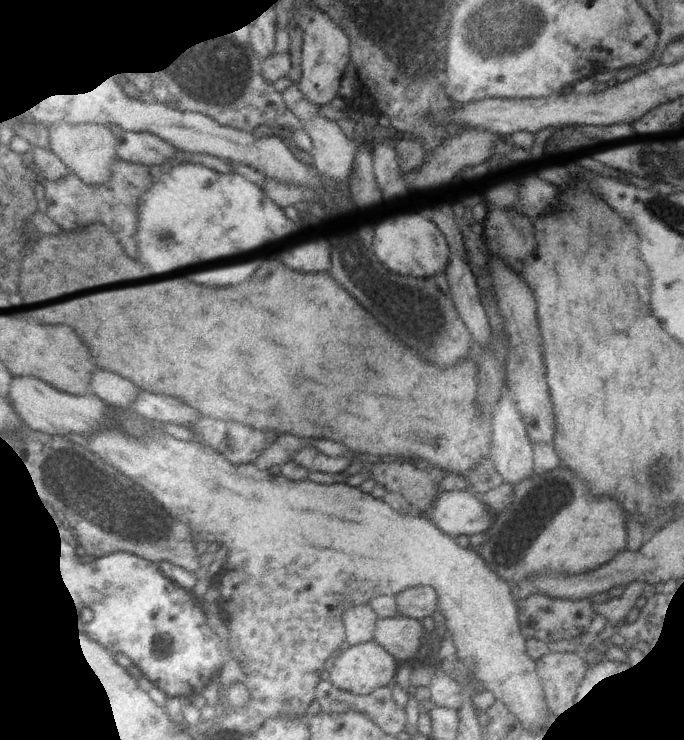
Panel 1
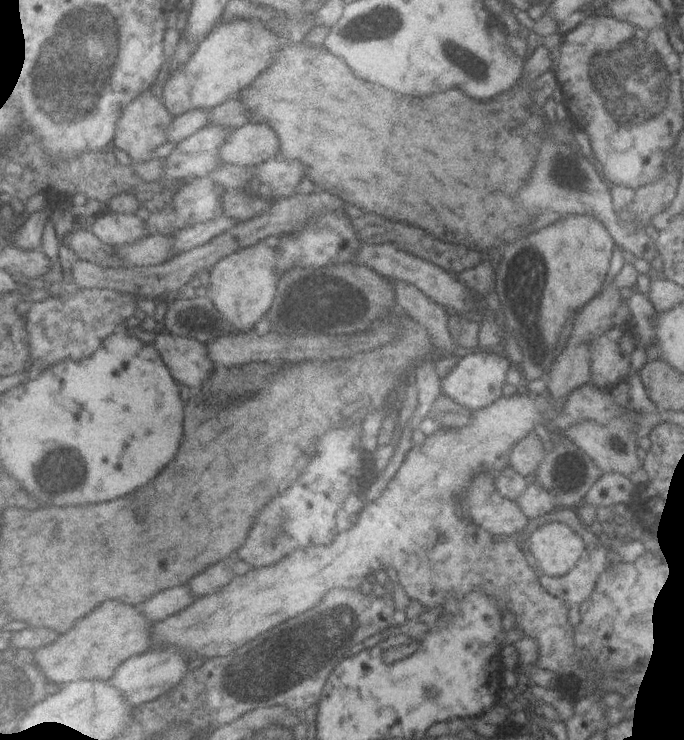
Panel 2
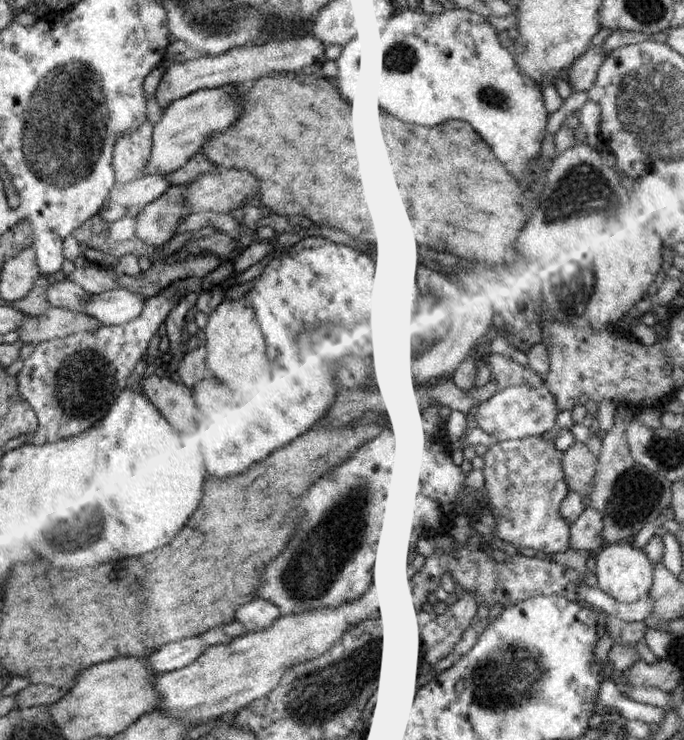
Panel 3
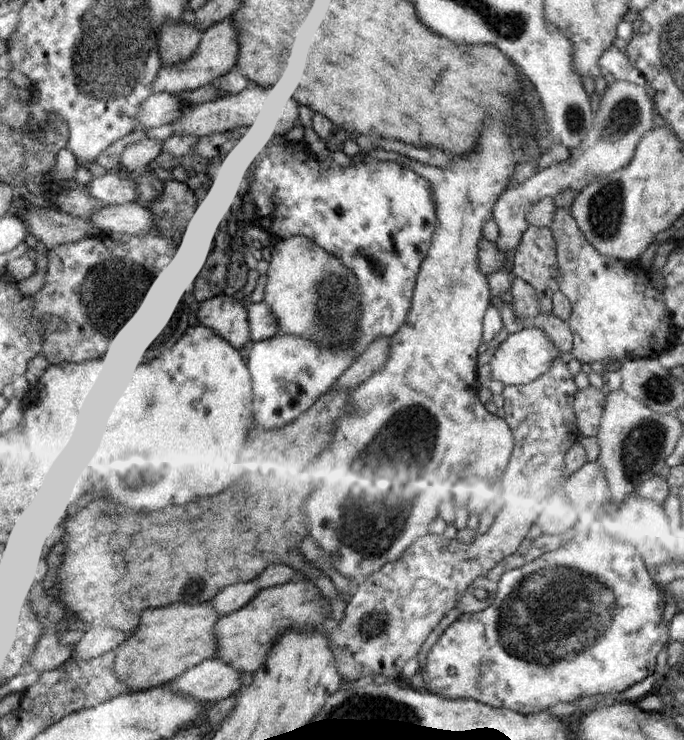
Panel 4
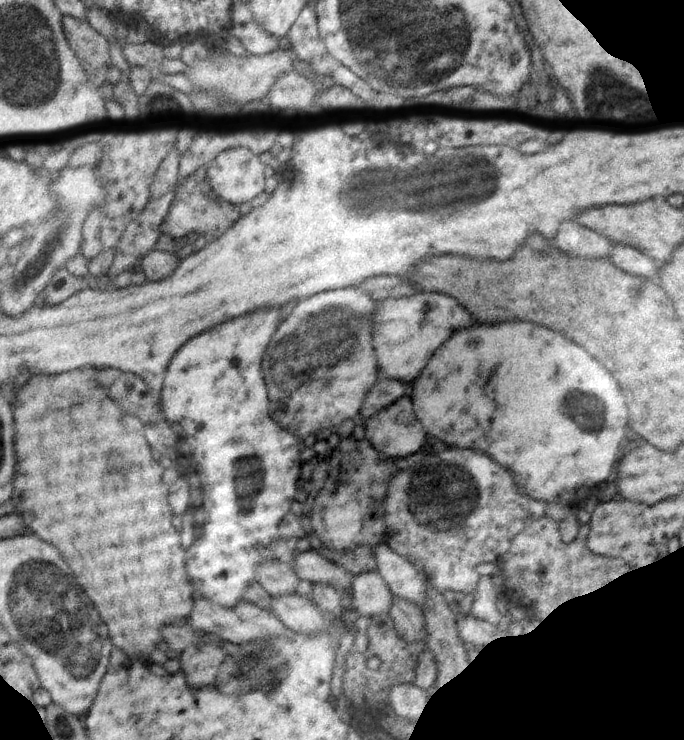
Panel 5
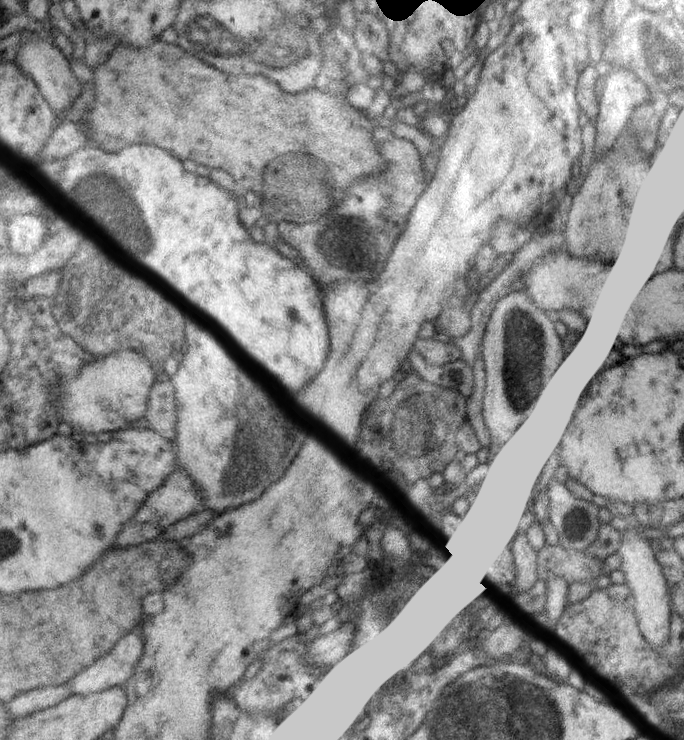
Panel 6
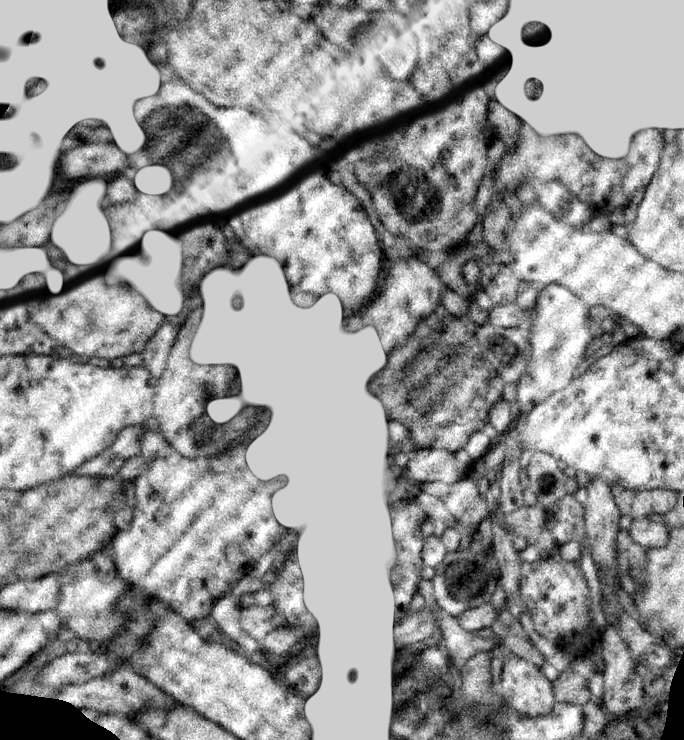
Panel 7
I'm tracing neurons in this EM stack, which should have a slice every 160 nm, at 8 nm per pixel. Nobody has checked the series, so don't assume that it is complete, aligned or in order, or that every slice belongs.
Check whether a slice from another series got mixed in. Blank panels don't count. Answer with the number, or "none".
none

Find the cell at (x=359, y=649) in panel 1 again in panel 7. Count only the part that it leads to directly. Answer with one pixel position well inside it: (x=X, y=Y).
(x=524, y=688)

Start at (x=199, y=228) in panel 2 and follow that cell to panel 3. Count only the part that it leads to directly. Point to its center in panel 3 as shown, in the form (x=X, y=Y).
(x=75, y=382)

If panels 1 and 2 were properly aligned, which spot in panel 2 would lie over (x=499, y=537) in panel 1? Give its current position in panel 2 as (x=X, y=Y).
(x=528, y=352)

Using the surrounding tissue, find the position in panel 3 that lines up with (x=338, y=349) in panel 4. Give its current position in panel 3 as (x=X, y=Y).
(x=279, y=412)

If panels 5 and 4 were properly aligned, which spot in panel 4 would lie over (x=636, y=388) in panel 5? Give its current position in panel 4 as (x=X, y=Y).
(x=115, y=532)

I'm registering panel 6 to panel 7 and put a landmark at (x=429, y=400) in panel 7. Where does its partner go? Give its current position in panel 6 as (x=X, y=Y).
(x=395, y=447)

